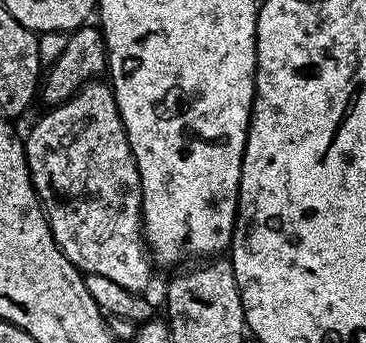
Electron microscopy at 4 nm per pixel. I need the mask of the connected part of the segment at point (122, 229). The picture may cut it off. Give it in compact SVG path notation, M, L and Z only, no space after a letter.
M97 80L82 87L73 98L51 107L47 111L49 114L42 115L28 138L26 134L23 139L24 155L32 186L48 219L48 229L52 231L62 253L85 275L104 276L122 288L144 292L152 282L154 263L142 229L142 180L112 87L102 83Z

